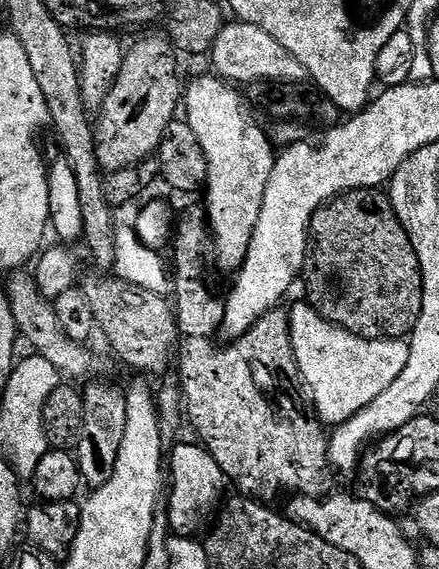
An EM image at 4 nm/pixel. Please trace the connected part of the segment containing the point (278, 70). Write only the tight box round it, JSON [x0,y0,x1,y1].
[211,22,306,86]

